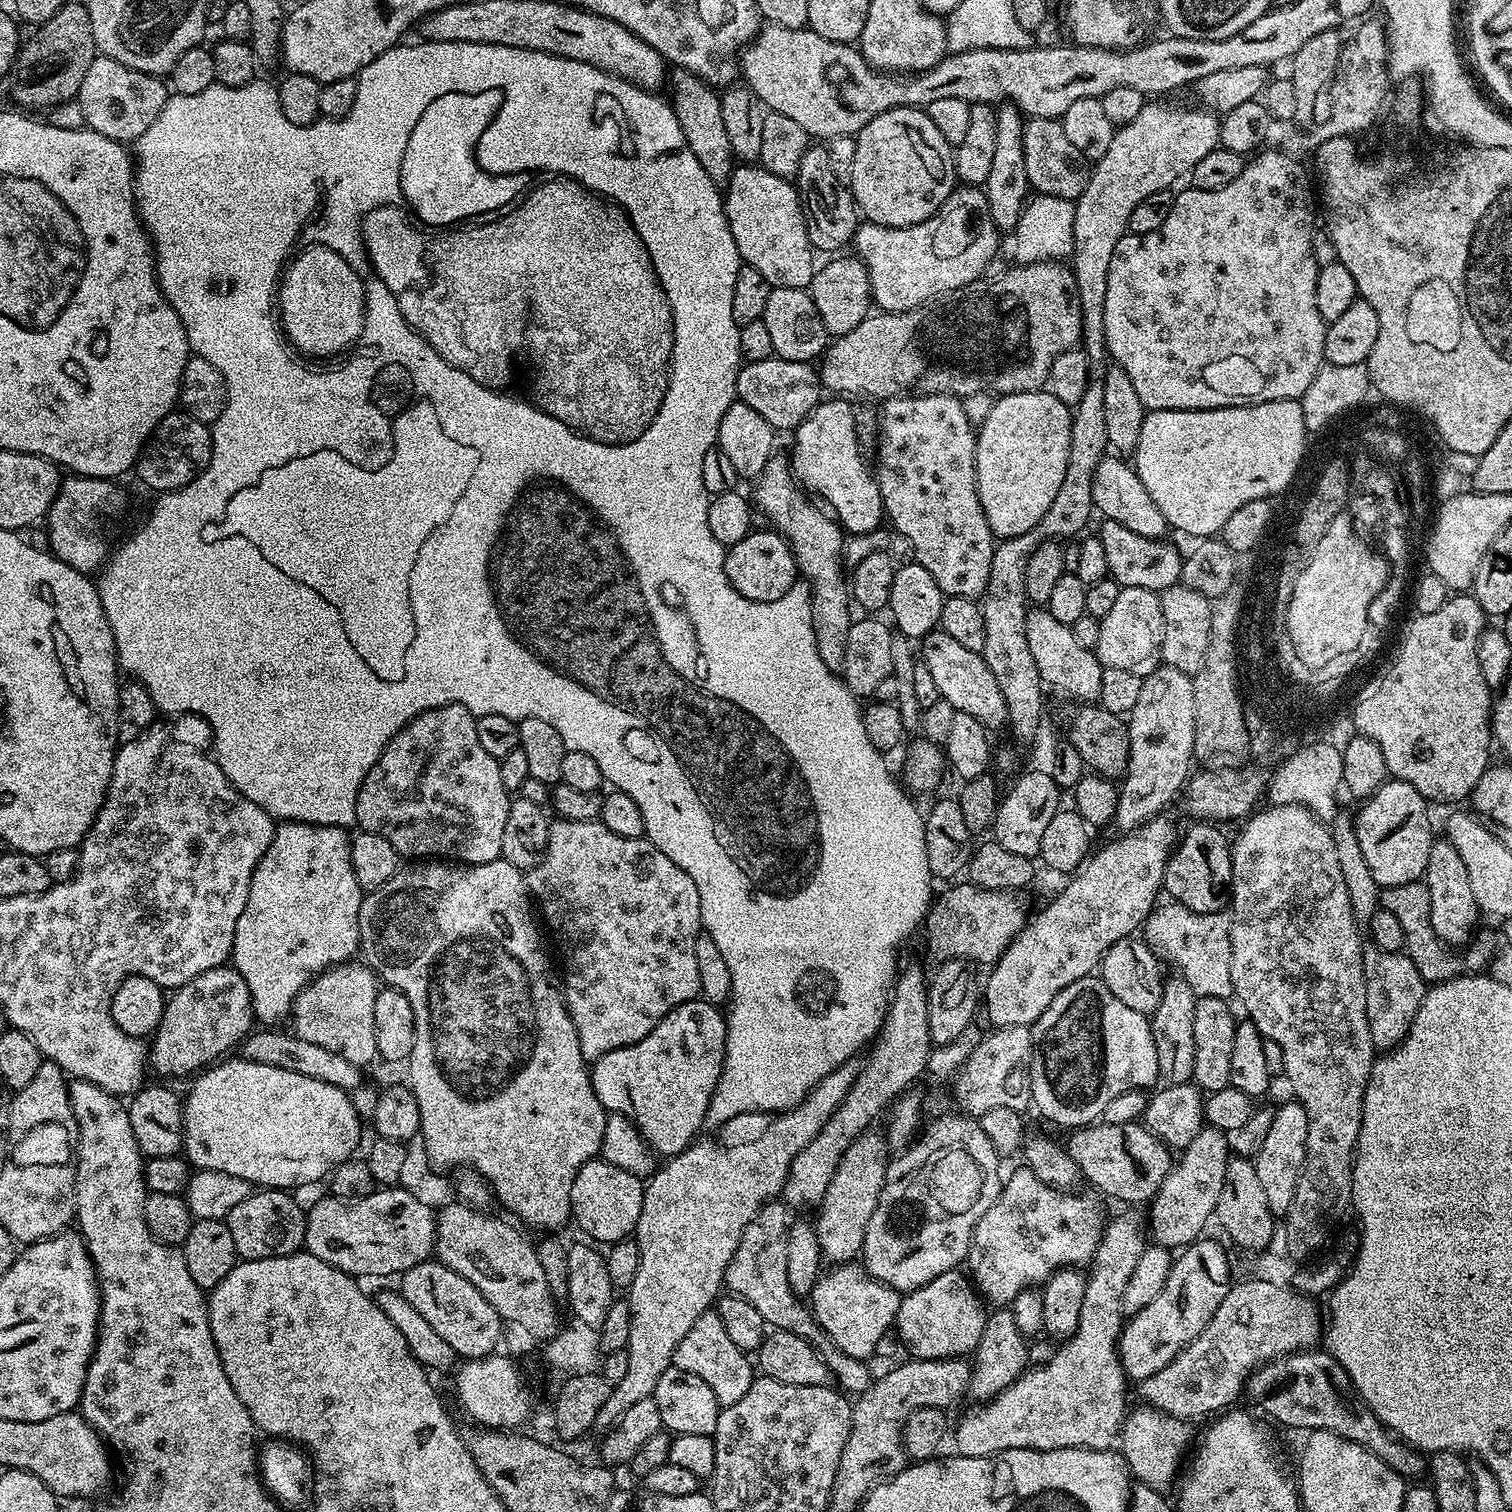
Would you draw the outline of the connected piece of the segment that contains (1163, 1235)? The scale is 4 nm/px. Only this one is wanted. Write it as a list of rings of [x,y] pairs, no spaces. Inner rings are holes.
[[[1211,1126],[1200,1131],[1198,1137],[1179,1153],[1170,1174],[1163,1180],[1149,1205],[1148,1232],[1159,1247],[1169,1250],[1184,1248],[1203,1235],[1204,1226],[1215,1215],[1223,1179],[1226,1178],[1226,1166],[1231,1157],[1227,1133]]]

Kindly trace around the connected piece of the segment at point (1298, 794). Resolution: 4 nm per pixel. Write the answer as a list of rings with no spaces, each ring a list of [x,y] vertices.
[[[1304,742],[1296,752],[1285,756],[1276,765],[1276,777],[1271,777],[1266,788],[1266,796],[1273,805],[1300,804],[1309,808],[1319,820],[1330,822],[1338,815],[1336,795],[1341,795],[1344,779],[1342,778],[1342,754],[1323,742],[1309,744]]]

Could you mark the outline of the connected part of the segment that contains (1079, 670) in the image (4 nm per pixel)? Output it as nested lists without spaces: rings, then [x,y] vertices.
[[[1033,607],[1026,618],[1026,643],[1030,646],[1034,666],[1038,666],[1040,679],[1049,689],[1057,688],[1058,691],[1080,700],[1076,702],[1099,701],[1105,667],[1093,649],[1081,646],[1078,638],[1074,638],[1071,624],[1058,622],[1058,618],[1054,618],[1047,607]]]

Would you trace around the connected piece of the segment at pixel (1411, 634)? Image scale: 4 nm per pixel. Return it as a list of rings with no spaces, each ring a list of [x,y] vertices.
[[[1471,594],[1449,595],[1439,610],[1419,615],[1416,624],[1405,627],[1404,648],[1398,652],[1395,665],[1379,677],[1381,680],[1370,681],[1357,694],[1356,705],[1350,708],[1350,713],[1357,733],[1378,742],[1382,758],[1386,758],[1389,777],[1410,782],[1429,802],[1467,801],[1490,766],[1488,755],[1494,749],[1494,692],[1478,667],[1478,638],[1484,633],[1486,617]]]

